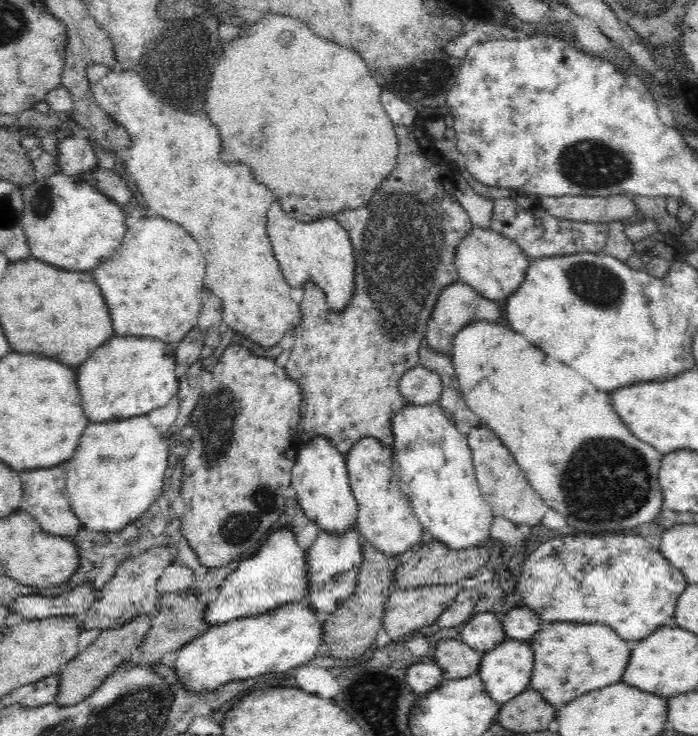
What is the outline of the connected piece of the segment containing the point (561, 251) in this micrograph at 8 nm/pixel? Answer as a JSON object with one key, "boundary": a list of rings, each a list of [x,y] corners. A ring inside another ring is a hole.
{"boundary":[[[498,195],[493,201],[493,209],[490,228],[514,241],[530,260],[576,253],[600,253],[609,235],[608,223],[578,222],[556,218],[548,214],[538,201],[530,200],[526,196],[504,198]]]}

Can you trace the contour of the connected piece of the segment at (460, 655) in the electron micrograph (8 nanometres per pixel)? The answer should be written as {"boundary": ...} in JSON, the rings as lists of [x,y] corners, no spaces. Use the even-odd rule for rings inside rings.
{"boundary":[[[440,639],[440,642],[432,648],[431,657],[442,669],[444,679],[459,679],[478,672],[482,654],[464,644],[463,641]]]}

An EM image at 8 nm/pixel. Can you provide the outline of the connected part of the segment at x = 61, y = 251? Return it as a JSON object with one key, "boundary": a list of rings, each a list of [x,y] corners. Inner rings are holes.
{"boundary":[[[56,173],[49,177],[37,178],[35,181],[21,188],[24,199],[24,230],[32,248],[32,256],[38,260],[44,260],[48,264],[54,264],[58,268],[66,270],[92,270],[102,260],[110,258],[114,250],[122,244],[122,238],[126,234],[126,214],[123,207],[112,202],[110,197],[104,196],[95,186],[85,180],[69,177],[62,173]]]}

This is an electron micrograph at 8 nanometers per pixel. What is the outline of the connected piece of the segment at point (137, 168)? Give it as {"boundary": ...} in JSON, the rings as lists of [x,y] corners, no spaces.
{"boundary":[[[92,63],[87,66],[87,79],[97,103],[121,129],[128,130],[132,138],[132,146],[122,154],[123,167],[136,181],[146,206],[158,216],[184,226],[184,230],[198,240],[204,254],[212,250],[212,264],[208,266],[204,284],[222,300],[223,320],[228,328],[262,347],[278,344],[290,328],[300,325],[301,308],[290,297],[292,286],[286,282],[266,234],[266,212],[274,202],[272,190],[258,186],[246,164],[224,164],[220,160],[222,140],[218,128],[208,118],[188,114],[164,102],[146,86],[138,71],[110,70],[104,64]]]}

